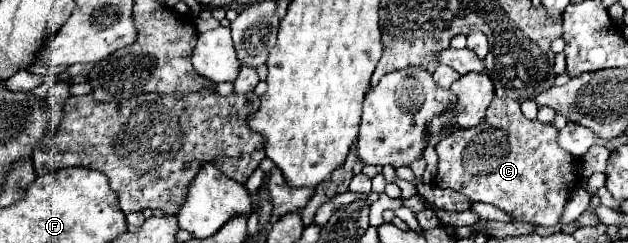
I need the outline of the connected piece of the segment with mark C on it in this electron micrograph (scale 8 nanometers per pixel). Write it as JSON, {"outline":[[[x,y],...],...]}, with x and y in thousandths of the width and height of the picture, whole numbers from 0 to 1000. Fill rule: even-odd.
{"outline":[[[787,399],[764,514],[736,531],[694,597],[697,712],[691,761],[723,778],[752,827],[783,835],[822,909],[879,934],[920,770],[920,671],[889,597],[889,531],[841,498],[825,416]]]}

